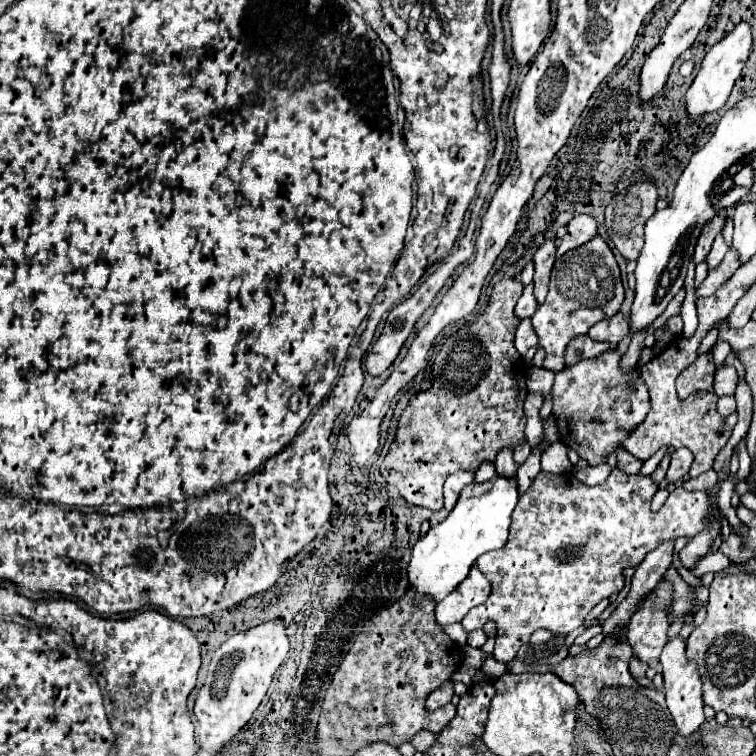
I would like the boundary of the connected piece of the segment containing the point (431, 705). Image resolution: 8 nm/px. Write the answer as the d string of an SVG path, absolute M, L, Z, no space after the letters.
M444 682L440 688L436 688L430 696L428 696L428 700L426 700L426 708L428 710L438 710L438 708L442 708L444 704L448 704L450 700L452 700L452 696L454 696L454 682Z

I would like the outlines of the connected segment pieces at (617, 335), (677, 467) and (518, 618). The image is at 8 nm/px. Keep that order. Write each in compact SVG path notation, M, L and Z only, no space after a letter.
M618 312L612 318L606 318L606 320L596 322L590 328L588 336L592 340L596 340L596 342L610 342L612 346L616 346L624 336L628 336L628 332L630 332L630 324L624 318L624 314Z
M680 448L672 454L672 460L670 460L670 468L668 468L668 474L666 474L666 482L676 482L680 480L684 474L688 474L690 466L692 466L692 452L686 450L686 448Z
M614 468L606 482L598 486L586 486L578 482L574 474L540 472L514 508L508 544L496 552L486 552L476 560L478 568L492 582L492 594L482 606L472 608L464 616L464 630L472 632L474 628L482 628L488 620L494 620L498 628L494 658L498 662L510 662L518 648L530 640L534 630L546 628L556 634L570 634L582 626L584 618L600 600L610 598L624 588L626 568L636 568L644 556L662 542L678 536L692 538L706 526L704 518L712 512L712 504L705 491L689 492L678 487L669 494L663 507L654 513L650 510L650 500L656 492L658 486L652 476L628 476L618 468Z

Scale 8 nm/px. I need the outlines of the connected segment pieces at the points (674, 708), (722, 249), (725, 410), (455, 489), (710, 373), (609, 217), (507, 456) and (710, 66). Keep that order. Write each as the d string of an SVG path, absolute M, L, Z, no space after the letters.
M674 636L666 642L664 652L660 654L660 664L662 664L662 676L664 676L664 692L666 692L666 704L668 710L674 718L674 724L682 736L694 734L700 724L706 720L704 718L704 702L702 702L702 682L698 674L696 662L686 658L686 640L682 636Z
M716 236L714 246L712 246L712 250L710 250L708 258L706 258L708 266L710 266L710 268L716 268L716 266L722 262L722 258L724 258L724 254L726 254L726 252L728 252L728 244L724 242L724 238L722 238L722 236Z
M733 395L722 396L718 398L717 410L723 417L736 411L736 401Z
M460 470L460 472L454 472L452 476L448 476L448 480L444 484L444 508L448 512L456 506L456 496L460 496L462 488L472 484L472 480L474 480L474 474L468 470Z
M702 354L676 378L676 392L680 400L688 398L698 390L710 390L714 384L714 360L712 354Z
M646 180L616 194L612 202L606 206L606 220L604 220L606 232L610 234L614 246L626 260L638 260L640 250L644 246L644 224L656 212L656 200L658 200L656 186L650 180Z
M502 450L494 462L498 476L516 476L516 464L512 458L512 450Z
M740 22L728 36L724 36L718 44L714 44L706 52L692 86L684 94L684 104L686 104L690 120L698 120L700 116L716 112L726 104L726 100L732 92L732 86L744 68L744 62L748 60L750 50L752 50L752 30L746 22Z

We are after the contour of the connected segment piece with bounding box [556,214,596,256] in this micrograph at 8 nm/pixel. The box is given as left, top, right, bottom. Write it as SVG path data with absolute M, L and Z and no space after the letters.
M588 214L574 216L566 226L566 236L560 242L556 256L562 256L568 250L578 248L580 244L586 244L588 240L592 240L592 236L596 236L596 220Z

